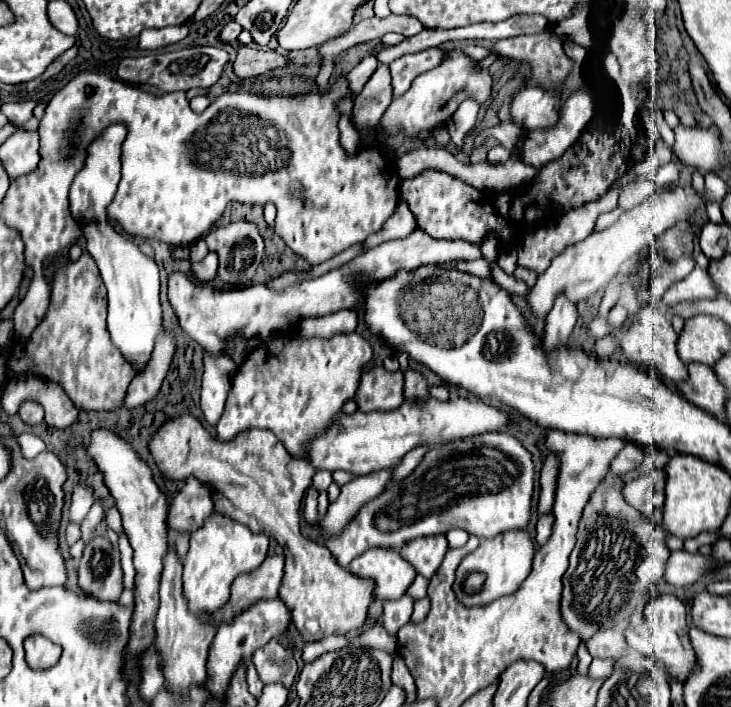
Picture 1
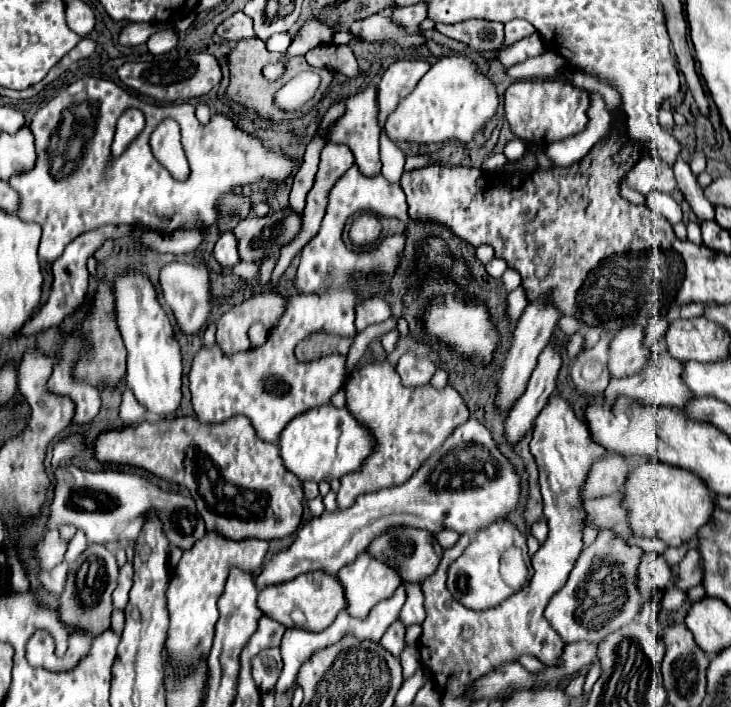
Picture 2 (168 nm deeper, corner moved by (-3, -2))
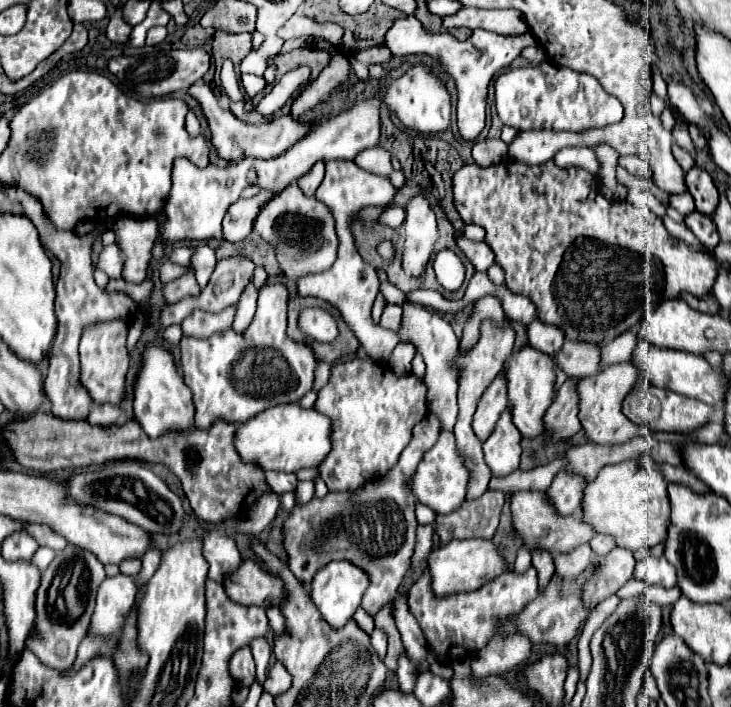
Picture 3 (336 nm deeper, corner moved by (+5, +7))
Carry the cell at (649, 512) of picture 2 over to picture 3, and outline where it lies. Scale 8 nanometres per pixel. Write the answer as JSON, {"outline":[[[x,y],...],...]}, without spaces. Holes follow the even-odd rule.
{"outline":[[[638,459],[606,465],[584,489],[584,521],[598,533],[612,535],[618,547],[632,551],[654,547],[666,539],[666,529],[670,523],[670,499],[666,487],[668,481],[664,479],[662,471],[658,467],[648,471],[638,463]]]}

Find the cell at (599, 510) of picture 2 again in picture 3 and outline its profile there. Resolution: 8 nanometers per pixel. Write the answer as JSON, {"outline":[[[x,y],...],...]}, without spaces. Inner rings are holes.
{"outline":[[[516,491],[512,495],[514,529],[530,549],[532,547],[544,547],[548,551],[568,553],[574,547],[588,543],[596,535],[594,527],[582,521],[582,511],[576,515],[574,513],[572,515],[560,515],[556,511],[556,507],[552,507],[552,505],[554,503],[548,499],[548,495],[544,495],[544,491]]]}

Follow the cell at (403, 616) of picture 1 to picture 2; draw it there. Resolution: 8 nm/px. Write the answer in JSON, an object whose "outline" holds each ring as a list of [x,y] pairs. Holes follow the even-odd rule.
{"outline":[[[394,622],[394,624],[390,624],[388,626],[388,630],[384,632],[384,636],[382,636],[382,640],[380,640],[380,644],[388,650],[388,652],[392,652],[396,658],[400,656],[400,652],[404,650],[404,634],[406,634],[406,628],[404,628],[404,624],[402,622]]]}

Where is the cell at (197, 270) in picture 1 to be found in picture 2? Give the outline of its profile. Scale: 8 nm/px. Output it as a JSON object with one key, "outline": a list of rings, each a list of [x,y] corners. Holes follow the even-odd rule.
{"outline":[[[224,232],[218,238],[218,242],[214,246],[214,258],[226,268],[232,268],[236,262],[240,262],[238,260],[238,248],[236,248],[234,232]]]}

